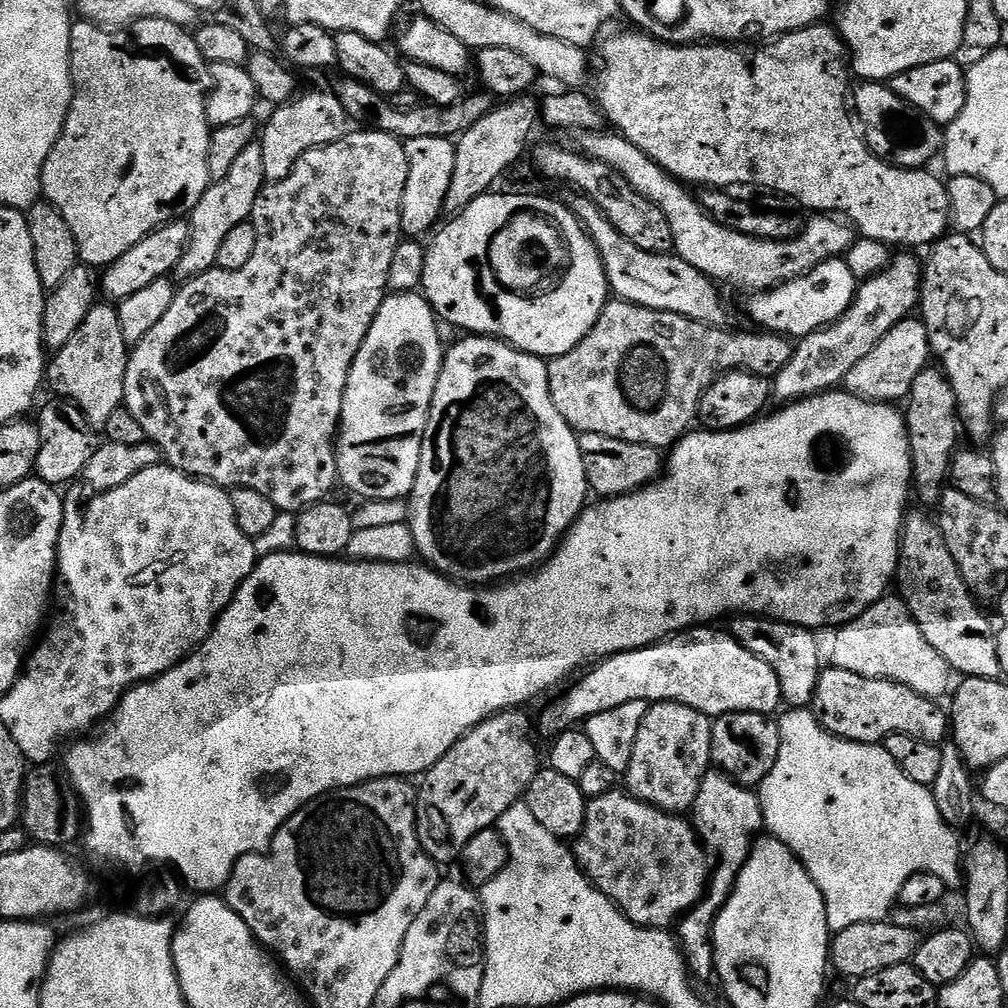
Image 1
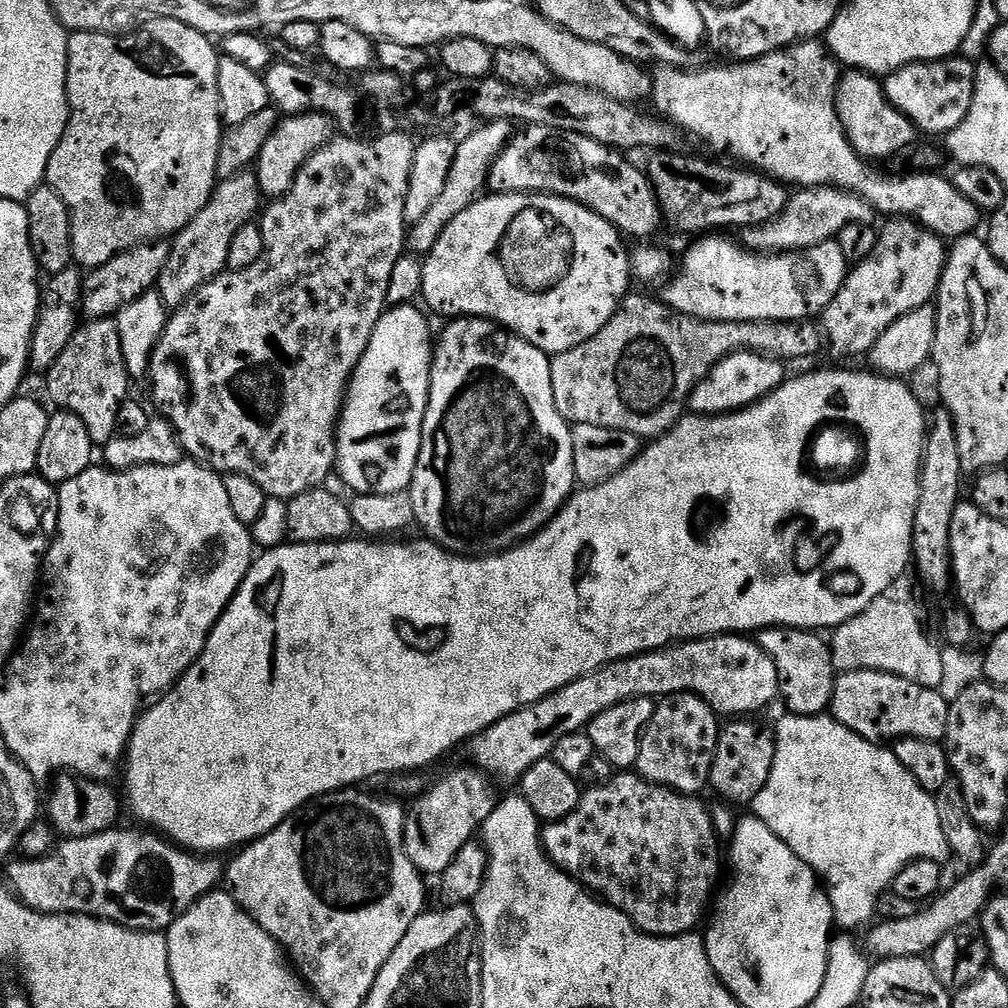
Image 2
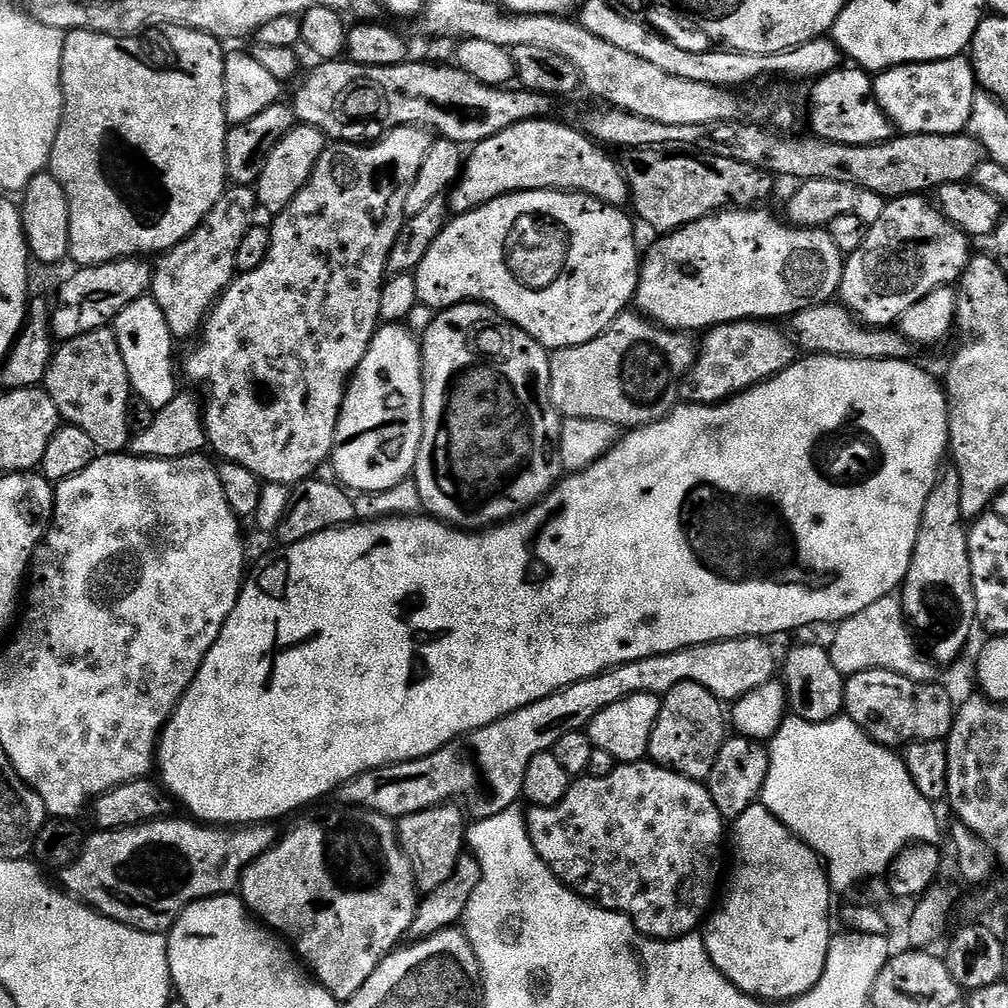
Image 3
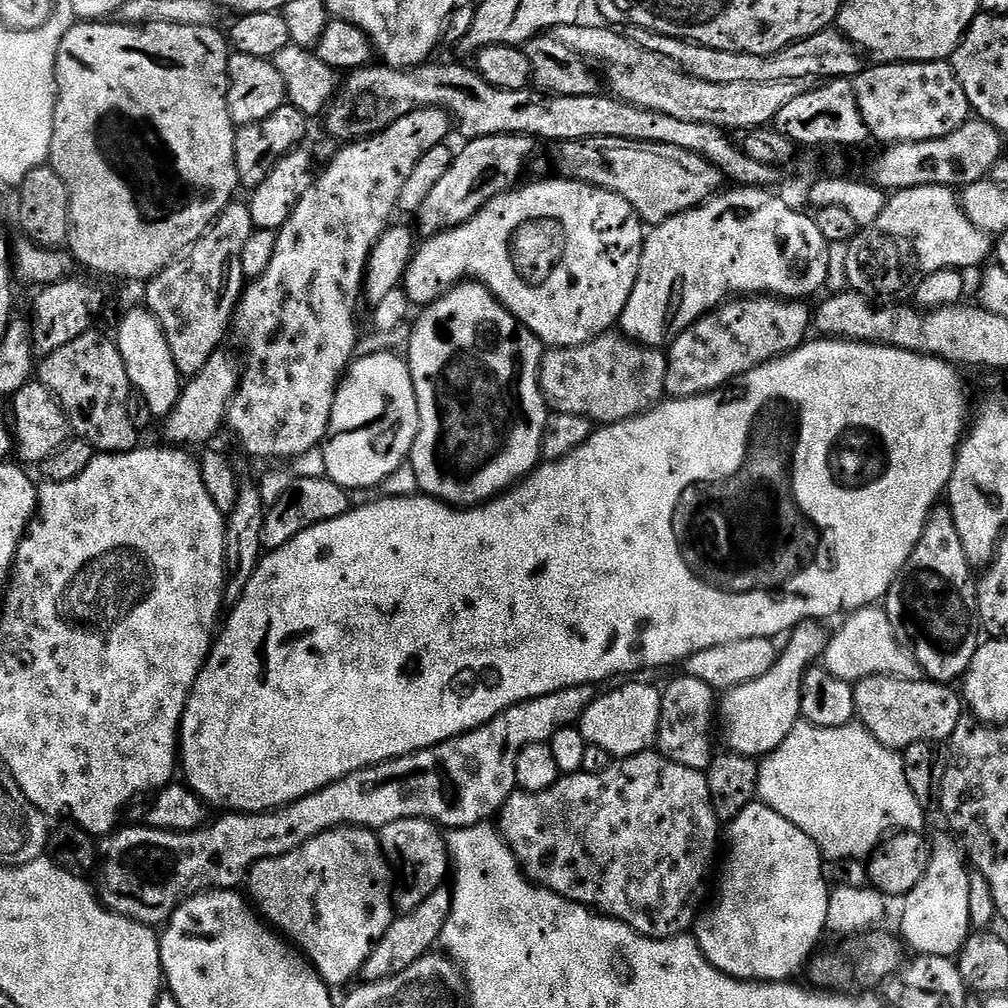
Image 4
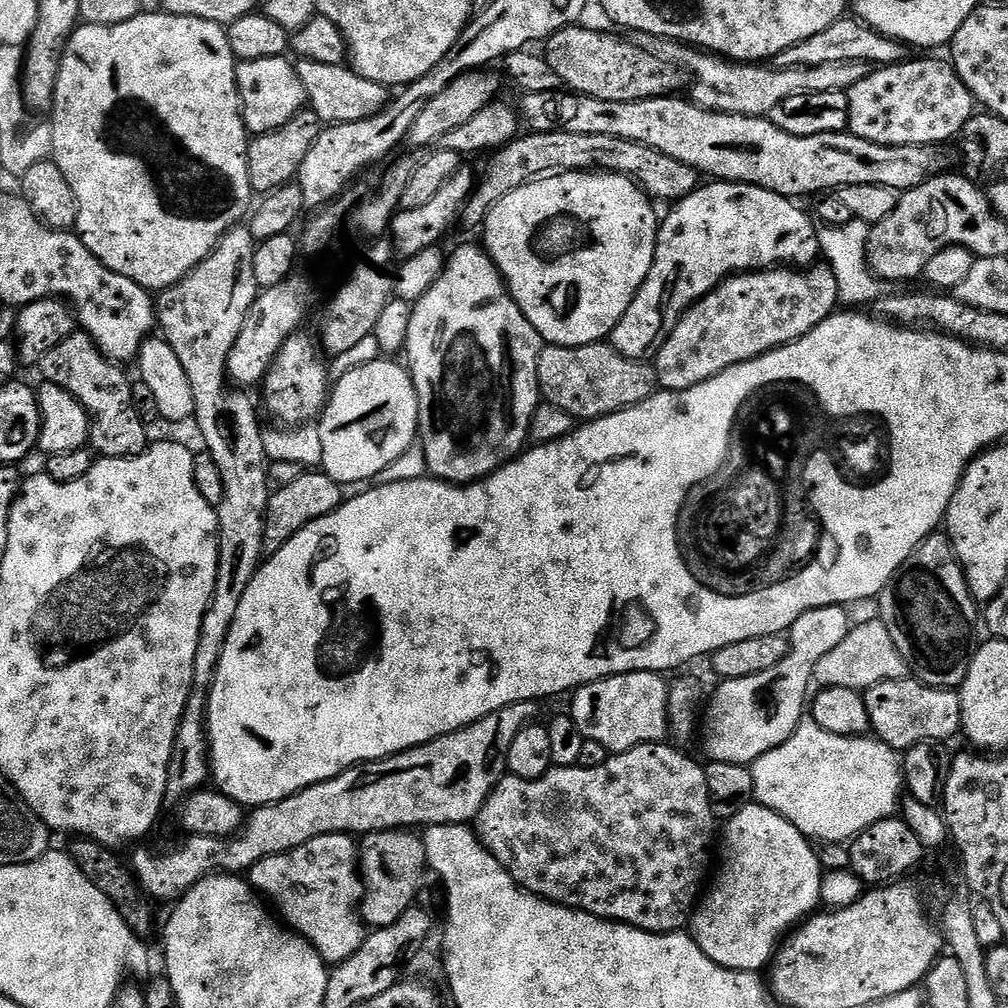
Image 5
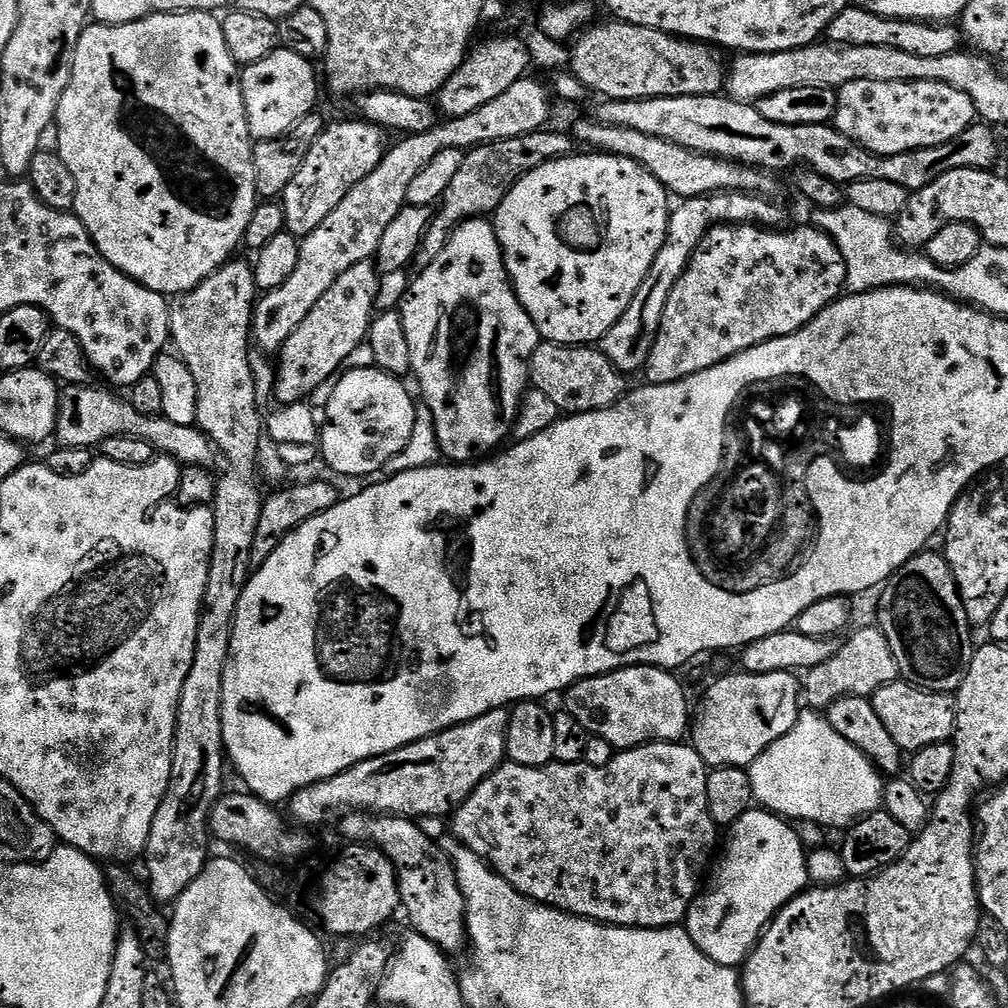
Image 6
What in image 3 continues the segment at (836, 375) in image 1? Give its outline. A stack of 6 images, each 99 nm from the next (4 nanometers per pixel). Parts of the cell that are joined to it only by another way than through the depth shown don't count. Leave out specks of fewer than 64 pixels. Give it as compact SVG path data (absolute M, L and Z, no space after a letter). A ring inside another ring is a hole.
M918 195L899 196L896 200L887 201L882 218L867 225L862 246L846 257L838 300L861 324L869 328L895 325L900 316L914 306L914 302L922 302L922 298L926 298L926 294L935 288L955 285L967 270L970 263L969 237L961 228L949 222L933 201L931 204L928 200L931 199Z

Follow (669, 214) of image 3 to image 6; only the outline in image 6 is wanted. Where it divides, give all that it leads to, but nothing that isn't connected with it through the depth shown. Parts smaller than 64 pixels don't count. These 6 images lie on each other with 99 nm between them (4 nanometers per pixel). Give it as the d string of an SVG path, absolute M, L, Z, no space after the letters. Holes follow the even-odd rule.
M541 130L522 134L518 138L502 138L489 144L480 144L464 152L462 167L458 175L450 182L446 194L440 199L438 207L432 213L432 221L420 243L420 249L414 261L417 269L430 266L442 250L446 250L446 242L467 220L487 217L495 213L498 205L506 198L506 194L530 170L538 170L551 160L573 155L574 140L567 131L548 132Z

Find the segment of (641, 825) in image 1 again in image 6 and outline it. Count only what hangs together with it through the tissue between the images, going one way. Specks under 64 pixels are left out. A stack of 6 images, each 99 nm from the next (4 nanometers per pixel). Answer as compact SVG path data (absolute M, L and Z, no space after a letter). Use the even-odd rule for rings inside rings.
M653 742L641 744L638 748L620 750L610 762L606 762L606 766L590 766L583 762L553 762L535 768L502 762L473 790L470 798L466 798L466 802L462 802L462 806L458 806L452 813L451 835L471 852L478 854L478 858L482 858L500 877L510 882L514 890L535 900L537 904L546 904L560 912L568 912L571 916L580 916L584 920L594 920L597 924L610 924L618 928L674 928L687 921L690 906L696 900L696 893L700 891L713 859L712 847L716 844L718 826L710 818L710 806L706 802L706 778L709 771L708 763L688 742Z

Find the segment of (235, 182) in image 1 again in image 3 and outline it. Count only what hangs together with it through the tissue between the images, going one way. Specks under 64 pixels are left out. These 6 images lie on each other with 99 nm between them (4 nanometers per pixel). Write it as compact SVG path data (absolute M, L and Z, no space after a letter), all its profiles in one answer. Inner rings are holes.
M229 187L222 198L214 202L210 214L202 218L198 227L185 240L178 242L178 246L163 253L157 259L160 261L155 261L150 295L154 302L158 302L158 310L166 314L166 326L170 326L177 341L188 340L192 335L193 339L201 331L213 304L236 279L238 245L257 223L256 212L255 187Z

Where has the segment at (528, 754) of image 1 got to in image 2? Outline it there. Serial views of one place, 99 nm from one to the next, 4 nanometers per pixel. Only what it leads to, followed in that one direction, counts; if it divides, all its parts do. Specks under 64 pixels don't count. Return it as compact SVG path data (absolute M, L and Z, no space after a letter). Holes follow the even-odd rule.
M467 767L446 773L425 796L417 795L412 808L410 804L407 809L404 818L406 854L410 854L410 862L414 862L425 877L444 875L458 850L462 850L462 846L483 829L486 818L490 818L498 803L498 795L488 785L489 777L475 767Z

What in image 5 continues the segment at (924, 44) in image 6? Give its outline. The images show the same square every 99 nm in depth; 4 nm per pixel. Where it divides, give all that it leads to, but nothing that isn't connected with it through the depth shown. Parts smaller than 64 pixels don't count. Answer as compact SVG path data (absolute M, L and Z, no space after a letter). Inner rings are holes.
M841 18L838 22L826 26L826 30L822 30L822 34L814 34L814 38L806 38L800 44L794 45L793 48L779 52L774 58L775 67L813 68L814 66L824 66L826 62L862 62L873 66L887 66L902 64L909 59L909 45L874 30L859 18L848 19Z

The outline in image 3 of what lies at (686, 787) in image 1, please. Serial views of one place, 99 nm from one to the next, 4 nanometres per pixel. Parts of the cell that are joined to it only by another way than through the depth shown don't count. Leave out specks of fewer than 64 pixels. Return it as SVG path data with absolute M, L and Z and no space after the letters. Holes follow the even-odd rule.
M678 682L664 693L658 710L658 722L650 734L648 756L651 763L682 774L691 780L707 781L710 770L714 770L714 761L718 759L718 750L722 750L726 739L726 708L720 699L698 686L698 682Z

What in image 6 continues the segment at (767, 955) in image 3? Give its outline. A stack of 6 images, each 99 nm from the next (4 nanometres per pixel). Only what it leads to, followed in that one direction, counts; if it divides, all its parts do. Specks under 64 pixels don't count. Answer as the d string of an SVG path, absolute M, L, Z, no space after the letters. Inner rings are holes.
M750 810L742 814L742 818L727 829L728 841L724 844L724 853L720 861L718 856L706 883L696 893L696 900L688 911L688 933L694 946L698 946L706 958L718 962L723 968L739 969L760 941L760 935L768 923L784 909L784 905L809 887L806 847L791 827L795 828L785 817L767 810Z

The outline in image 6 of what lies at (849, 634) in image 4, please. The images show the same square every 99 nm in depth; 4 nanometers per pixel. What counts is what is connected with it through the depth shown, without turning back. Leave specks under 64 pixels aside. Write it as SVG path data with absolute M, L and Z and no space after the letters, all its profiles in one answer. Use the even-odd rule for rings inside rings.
M876 626L860 628L848 641L845 639L841 643L838 654L834 654L830 662L822 662L822 666L807 669L802 680L802 696L809 709L826 710L838 698L871 697L872 693L877 692L882 686L895 684L897 680L894 654L890 650L890 642L886 642L884 633Z

